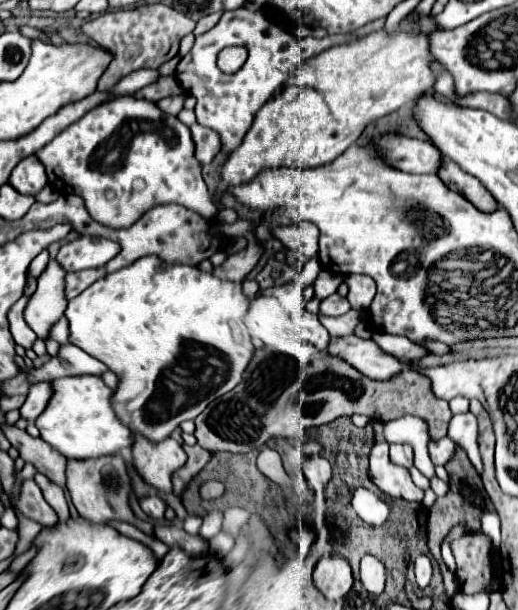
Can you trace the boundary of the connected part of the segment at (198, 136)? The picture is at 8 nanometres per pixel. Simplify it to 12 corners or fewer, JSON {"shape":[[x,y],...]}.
{"shape":[[200,123],[190,125],[196,157],[210,163],[220,151],[220,137]]}

